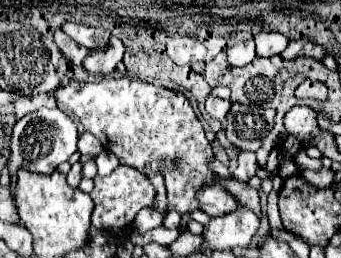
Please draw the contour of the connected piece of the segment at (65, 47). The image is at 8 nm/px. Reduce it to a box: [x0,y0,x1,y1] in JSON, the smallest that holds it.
[54,30,88,66]

